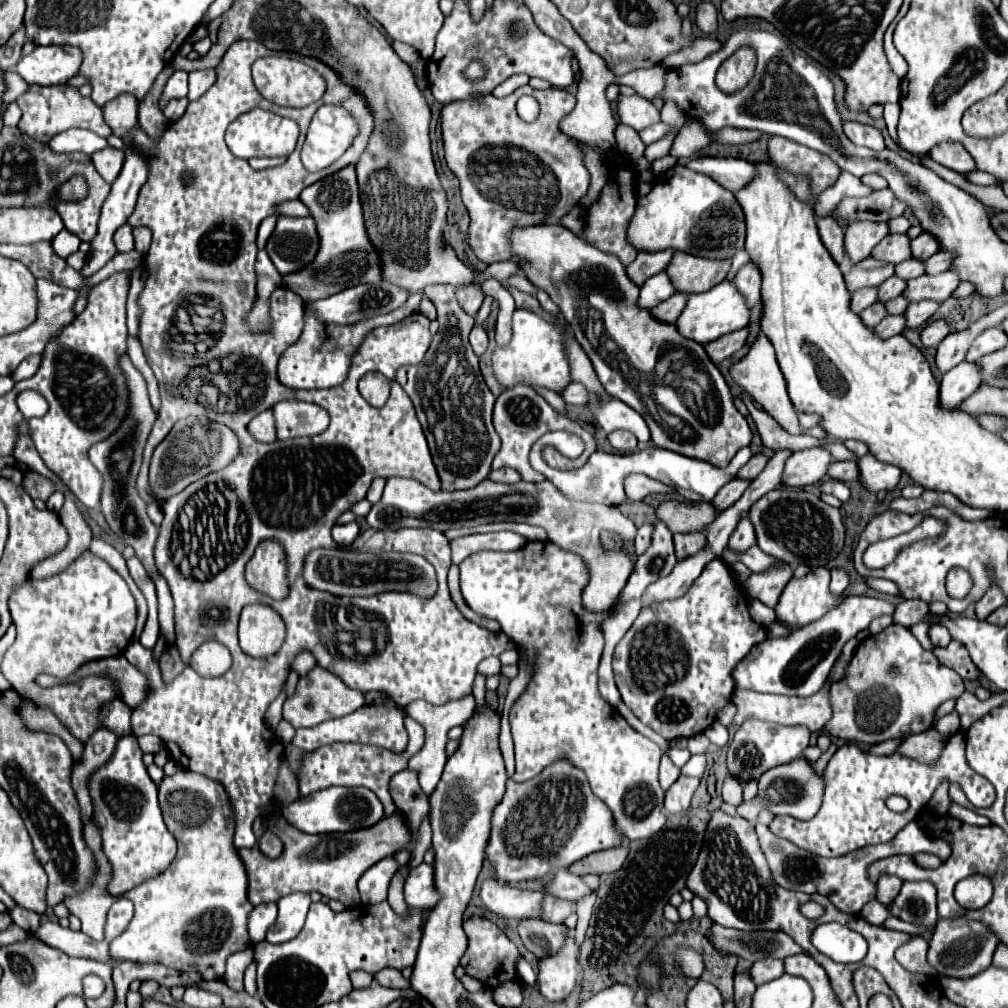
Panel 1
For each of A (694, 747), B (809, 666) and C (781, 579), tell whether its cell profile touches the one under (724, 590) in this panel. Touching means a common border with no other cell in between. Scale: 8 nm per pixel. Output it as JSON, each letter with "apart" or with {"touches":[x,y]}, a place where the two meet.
{"A":{"touches":[696,734]},"B":{"touches":[743,659]},"C":{"touches":[744,591]}}

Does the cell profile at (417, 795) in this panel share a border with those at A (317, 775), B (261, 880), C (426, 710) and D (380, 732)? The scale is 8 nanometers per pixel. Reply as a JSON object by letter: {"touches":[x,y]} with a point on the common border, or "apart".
{"A":{"touches":[389,788]},"B":{"touches":[405,821]},"C":{"touches":[418,781]},"D":"apart"}

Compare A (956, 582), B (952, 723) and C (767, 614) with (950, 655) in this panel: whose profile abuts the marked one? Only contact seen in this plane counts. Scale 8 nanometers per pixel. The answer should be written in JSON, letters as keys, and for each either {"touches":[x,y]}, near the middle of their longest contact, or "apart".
{"A":"apart","B":"apart","C":"apart"}

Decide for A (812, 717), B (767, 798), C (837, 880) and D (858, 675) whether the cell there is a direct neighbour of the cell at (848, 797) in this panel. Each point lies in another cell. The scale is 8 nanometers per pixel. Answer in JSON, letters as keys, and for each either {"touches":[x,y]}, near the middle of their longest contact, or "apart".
{"A":"apart","B":{"touches":[815,813]},"C":{"touches":[825,856]},"D":{"touches":[854,743]}}

